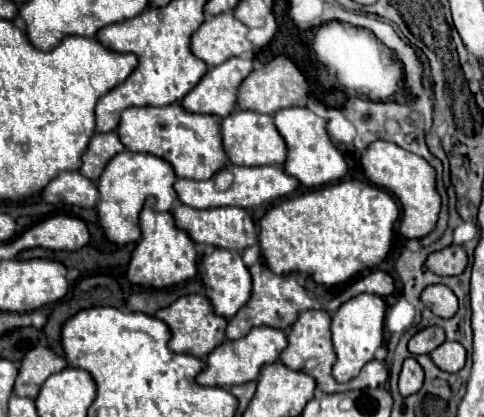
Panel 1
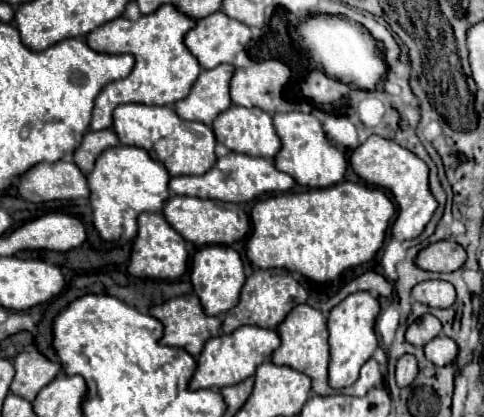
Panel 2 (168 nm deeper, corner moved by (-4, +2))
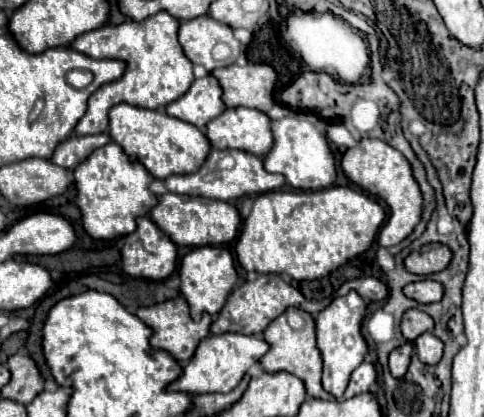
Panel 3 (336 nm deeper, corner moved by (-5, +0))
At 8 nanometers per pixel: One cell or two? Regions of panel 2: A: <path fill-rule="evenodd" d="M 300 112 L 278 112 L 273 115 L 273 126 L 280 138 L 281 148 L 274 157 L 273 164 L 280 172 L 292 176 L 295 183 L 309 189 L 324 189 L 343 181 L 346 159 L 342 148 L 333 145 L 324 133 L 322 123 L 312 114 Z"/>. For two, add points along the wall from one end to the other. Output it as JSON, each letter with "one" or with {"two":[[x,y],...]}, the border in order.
{"A":"one"}

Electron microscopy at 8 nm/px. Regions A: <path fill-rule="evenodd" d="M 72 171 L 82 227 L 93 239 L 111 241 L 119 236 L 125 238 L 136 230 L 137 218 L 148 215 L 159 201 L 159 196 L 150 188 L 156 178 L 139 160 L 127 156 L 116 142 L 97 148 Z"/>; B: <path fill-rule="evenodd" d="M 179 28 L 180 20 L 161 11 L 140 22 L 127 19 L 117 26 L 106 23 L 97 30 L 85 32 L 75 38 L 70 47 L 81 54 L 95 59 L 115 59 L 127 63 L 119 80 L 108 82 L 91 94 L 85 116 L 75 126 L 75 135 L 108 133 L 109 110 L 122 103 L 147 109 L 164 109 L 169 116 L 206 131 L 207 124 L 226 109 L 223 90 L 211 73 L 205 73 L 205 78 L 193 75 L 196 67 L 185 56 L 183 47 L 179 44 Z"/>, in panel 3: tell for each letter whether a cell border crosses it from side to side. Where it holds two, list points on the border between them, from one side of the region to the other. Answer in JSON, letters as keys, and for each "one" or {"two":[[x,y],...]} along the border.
{"A":"one","B":{"two":[[197,76],[188,88],[164,109]]}}

